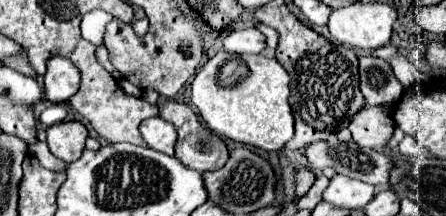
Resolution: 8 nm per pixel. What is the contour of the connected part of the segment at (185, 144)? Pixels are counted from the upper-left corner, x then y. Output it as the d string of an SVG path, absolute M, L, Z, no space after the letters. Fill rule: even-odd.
M168 101L166 105L160 107L160 117L174 123L176 131L178 131L178 143L176 143L176 159L182 161L188 169L194 169L198 173L206 173L206 171L214 171L226 165L228 161L228 149L224 145L224 141L214 135L212 131L208 131L206 127L202 127L202 123L198 121L198 117L194 115L194 111L184 105L184 103L176 103L176 101Z

